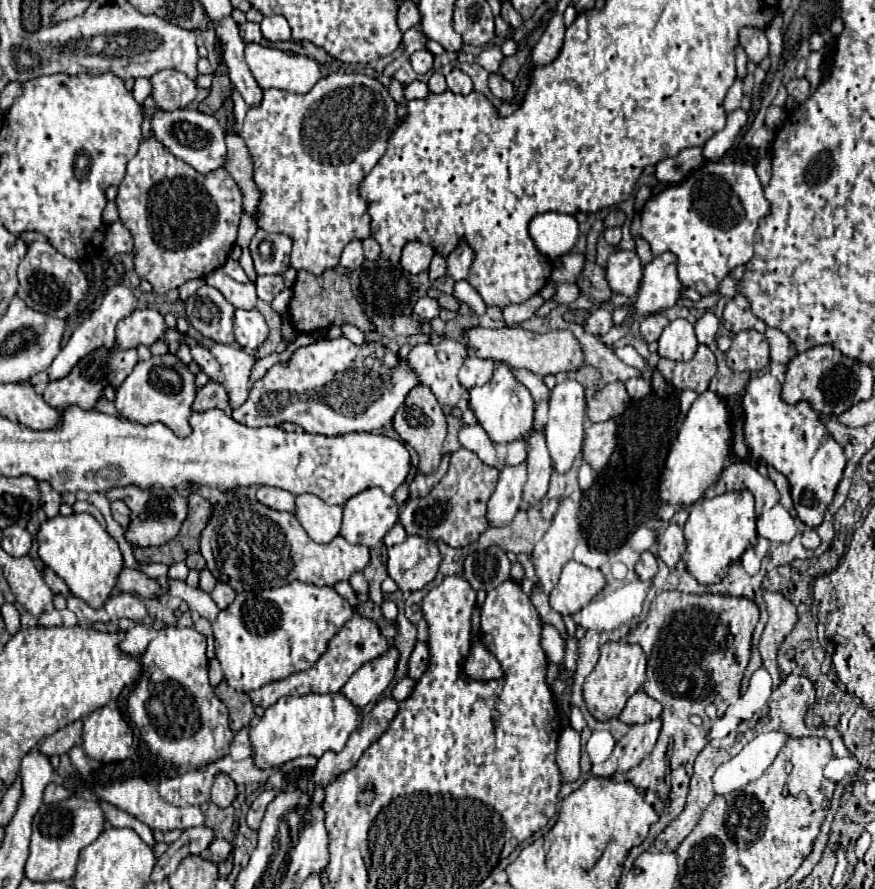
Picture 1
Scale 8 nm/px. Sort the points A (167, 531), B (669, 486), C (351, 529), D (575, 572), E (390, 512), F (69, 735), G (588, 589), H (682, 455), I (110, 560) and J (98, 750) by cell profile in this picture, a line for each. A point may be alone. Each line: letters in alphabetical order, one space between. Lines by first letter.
A
B H
C E
D G
F
I
J

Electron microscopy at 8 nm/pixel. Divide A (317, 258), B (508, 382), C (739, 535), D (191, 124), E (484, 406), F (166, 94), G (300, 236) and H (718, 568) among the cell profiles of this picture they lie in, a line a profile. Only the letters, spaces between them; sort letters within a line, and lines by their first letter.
A G
B E
C H
D
F

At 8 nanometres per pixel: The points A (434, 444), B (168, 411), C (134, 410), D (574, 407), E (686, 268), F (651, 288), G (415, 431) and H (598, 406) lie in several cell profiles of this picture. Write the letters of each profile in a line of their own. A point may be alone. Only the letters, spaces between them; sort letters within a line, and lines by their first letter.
A G
B C
D
E
F
H

